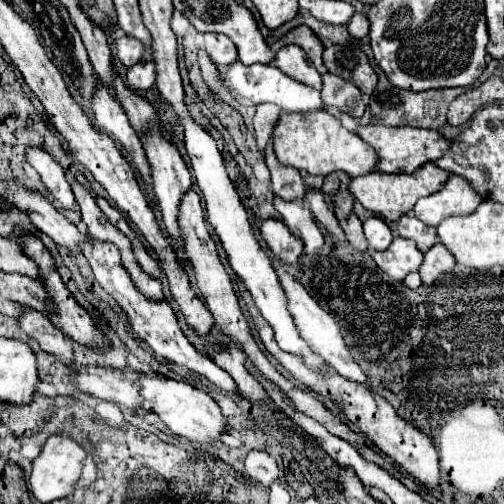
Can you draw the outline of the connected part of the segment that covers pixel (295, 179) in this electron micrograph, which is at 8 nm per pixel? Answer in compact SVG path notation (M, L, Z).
M269 139L267 149L265 149L265 161L267 167L271 171L271 185L275 195L279 195L285 201L293 201L293 199L303 199L305 195L305 183L299 175L297 169L289 169L287 165L281 165L273 153L273 143Z

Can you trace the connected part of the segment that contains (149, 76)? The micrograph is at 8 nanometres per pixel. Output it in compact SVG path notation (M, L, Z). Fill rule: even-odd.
M139 61L127 69L127 85L135 91L147 91L155 85L155 67L151 61Z

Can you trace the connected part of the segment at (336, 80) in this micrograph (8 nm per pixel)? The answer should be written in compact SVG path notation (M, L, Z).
M323 73L321 79L323 79L321 99L325 101L325 105L337 107L355 119L359 119L363 115L363 111L365 111L363 95L351 81L345 81L333 73Z

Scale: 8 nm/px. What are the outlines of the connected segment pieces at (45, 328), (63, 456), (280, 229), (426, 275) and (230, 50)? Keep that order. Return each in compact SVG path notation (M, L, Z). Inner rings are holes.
M39 311L23 313L21 329L29 337L35 337L41 349L47 353L53 353L63 365L71 367L75 363L71 339L65 337L65 333L61 333L61 329L57 329L45 313L39 313Z
M53 435L43 445L43 451L33 461L33 471L29 477L29 489L41 503L51 503L55 499L63 499L73 495L77 489L87 489L97 477L97 467L93 457L71 437Z
M267 219L261 225L261 235L267 241L273 257L281 259L283 263L297 263L299 255L303 253L303 241L289 233L287 225L279 219Z
M441 243L433 245L427 253L425 253L425 261L419 269L423 283L433 283L441 273L451 271L455 267L455 257L449 253L449 249Z
M207 33L205 49L215 63L235 63L237 61L237 47L225 35Z

